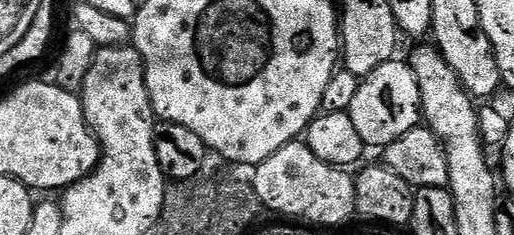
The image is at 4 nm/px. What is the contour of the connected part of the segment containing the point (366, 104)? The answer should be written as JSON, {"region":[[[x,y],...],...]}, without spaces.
{"region":[[[392,61],[373,69],[373,73],[360,82],[357,95],[353,97],[351,121],[368,148],[388,147],[397,137],[409,133],[409,129],[420,126],[419,80],[406,62],[399,62]]]}

